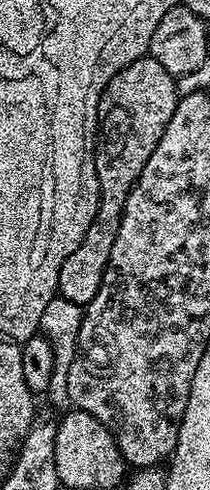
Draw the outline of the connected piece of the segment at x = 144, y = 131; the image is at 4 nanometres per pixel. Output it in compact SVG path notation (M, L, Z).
M142 55L132 61L130 65L125 65L123 71L116 73L102 91L97 108L99 140L95 159L95 171L99 179L101 198L99 207L95 211L95 219L91 223L91 227L87 227L87 235L83 239L83 243L79 243L79 247L69 256L67 262L68 268L70 270L73 268L75 280L96 282L105 272L111 255L111 247L115 247L115 235L119 235L121 217L125 214L125 200L136 187L139 175L143 171L143 167L147 167L147 159L151 159L159 139L163 139L163 131L167 131L167 123L171 123L171 115L175 115L175 107L179 100L176 84L178 85L178 82L173 74L167 71L167 67L163 67L163 63L159 63L148 55Z

